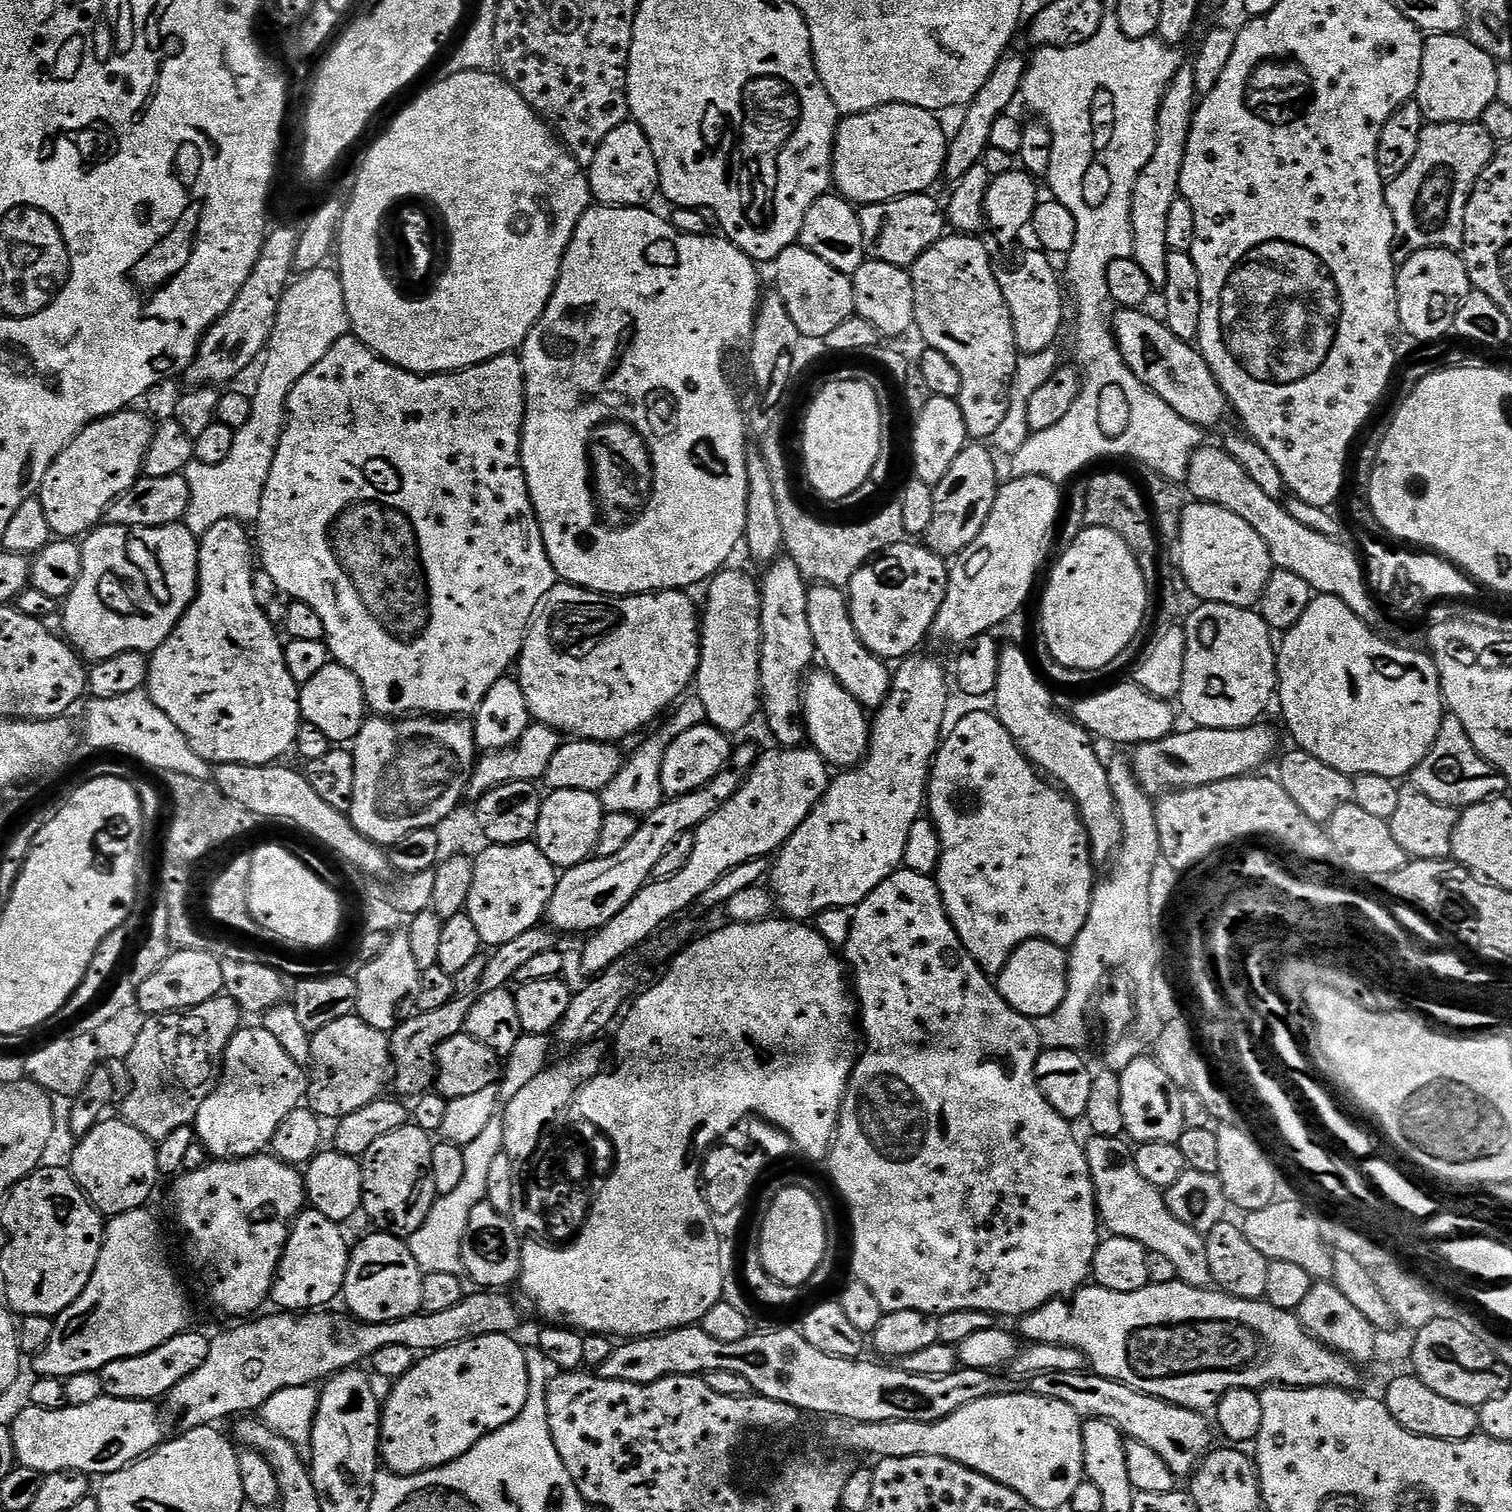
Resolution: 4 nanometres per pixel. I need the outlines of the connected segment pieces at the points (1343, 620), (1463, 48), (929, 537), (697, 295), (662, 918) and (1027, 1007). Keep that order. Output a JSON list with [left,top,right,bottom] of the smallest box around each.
[[1276,595,1446,781],[1414,34,1498,124],[922,442,998,558],[520,206,762,596],[580,746,829,974],[998,940,1068,1018]]

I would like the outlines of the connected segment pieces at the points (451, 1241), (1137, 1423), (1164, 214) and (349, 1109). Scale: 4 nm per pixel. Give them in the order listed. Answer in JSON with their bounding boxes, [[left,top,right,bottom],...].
[[407,1114,504,1275],[1026,1370,1214,1478],[1130,66,1198,290],[306,1014,390,1122]]

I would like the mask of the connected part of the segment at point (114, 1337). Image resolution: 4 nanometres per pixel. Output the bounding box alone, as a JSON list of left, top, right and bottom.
[31,1207,189,1378]

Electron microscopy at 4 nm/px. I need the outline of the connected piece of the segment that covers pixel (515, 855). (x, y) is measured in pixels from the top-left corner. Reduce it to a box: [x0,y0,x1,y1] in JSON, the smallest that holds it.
[467,842,558,946]

